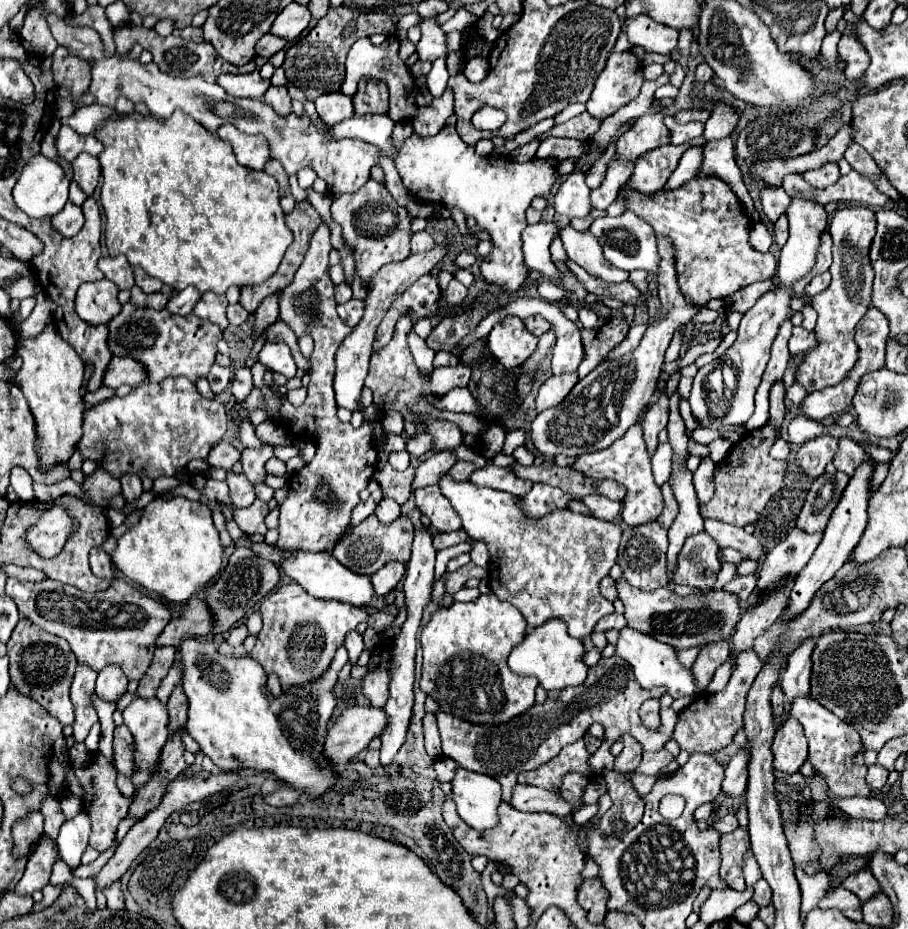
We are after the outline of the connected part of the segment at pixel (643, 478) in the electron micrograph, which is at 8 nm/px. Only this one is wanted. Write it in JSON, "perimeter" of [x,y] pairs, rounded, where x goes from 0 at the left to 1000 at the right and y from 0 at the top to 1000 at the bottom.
{"perimeter":[[[697,456],[673,482],[653,487],[653,489],[640,489],[635,491],[635,495],[629,499],[631,506],[640,508],[642,512],[651,515],[651,517],[677,517],[680,521],[684,521],[691,532],[686,536],[686,560],[693,566],[704,566],[704,564],[713,564],[726,558],[726,553],[730,551],[730,532],[728,525],[721,521],[719,517],[719,508],[717,508],[717,493],[713,491],[710,484],[710,476],[708,476],[708,463],[706,456]]]}

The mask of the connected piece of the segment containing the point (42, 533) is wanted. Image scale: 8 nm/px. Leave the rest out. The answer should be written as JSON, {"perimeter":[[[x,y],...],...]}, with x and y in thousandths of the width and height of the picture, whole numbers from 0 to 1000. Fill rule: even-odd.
{"perimeter":[[[58,547],[43,560],[41,566],[32,571],[30,581],[47,601],[56,601],[65,596],[78,573],[80,560],[74,555],[72,547]]]}

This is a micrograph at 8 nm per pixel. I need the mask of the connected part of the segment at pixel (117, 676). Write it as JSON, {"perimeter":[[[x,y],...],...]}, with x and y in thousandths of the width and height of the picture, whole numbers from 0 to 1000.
{"perimeter":[[[118,717],[107,728],[105,745],[118,756],[129,756],[140,745],[140,728],[129,717]]]}

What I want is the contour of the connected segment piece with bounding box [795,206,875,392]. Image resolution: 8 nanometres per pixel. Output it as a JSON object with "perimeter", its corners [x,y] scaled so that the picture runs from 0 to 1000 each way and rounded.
{"perimeter":[[[931,222],[924,224],[915,237],[913,252],[917,254],[917,284],[913,288],[917,301],[913,310],[895,321],[895,332],[900,334],[900,372],[887,379],[884,390],[878,396],[876,411],[889,422],[906,420],[920,416],[933,407],[935,398],[946,388],[946,375],[942,368],[942,351],[959,329],[959,308],[961,291],[957,282],[957,265],[964,254],[964,230],[953,222]]]}

